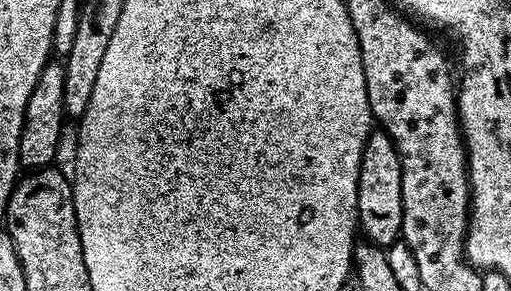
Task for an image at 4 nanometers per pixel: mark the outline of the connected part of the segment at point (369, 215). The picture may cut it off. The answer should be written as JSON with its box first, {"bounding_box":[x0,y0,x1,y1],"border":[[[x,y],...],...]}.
{"bounding_box":[357,131,403,247],"border":[[[384,131],[370,133],[359,171],[357,192],[359,229],[374,245],[388,247],[401,237],[403,227],[403,171],[397,149]]]}

